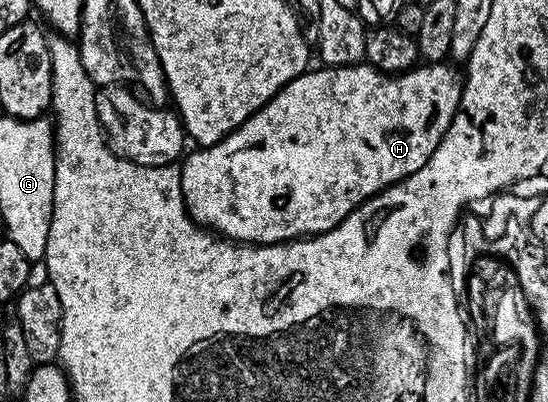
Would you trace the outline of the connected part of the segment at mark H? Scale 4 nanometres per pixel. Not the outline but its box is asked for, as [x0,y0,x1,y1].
[180,63,463,245]

